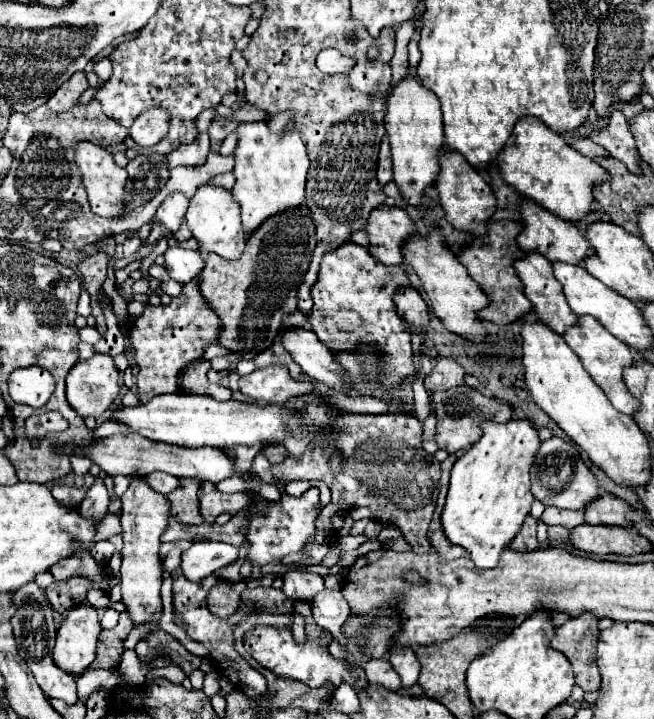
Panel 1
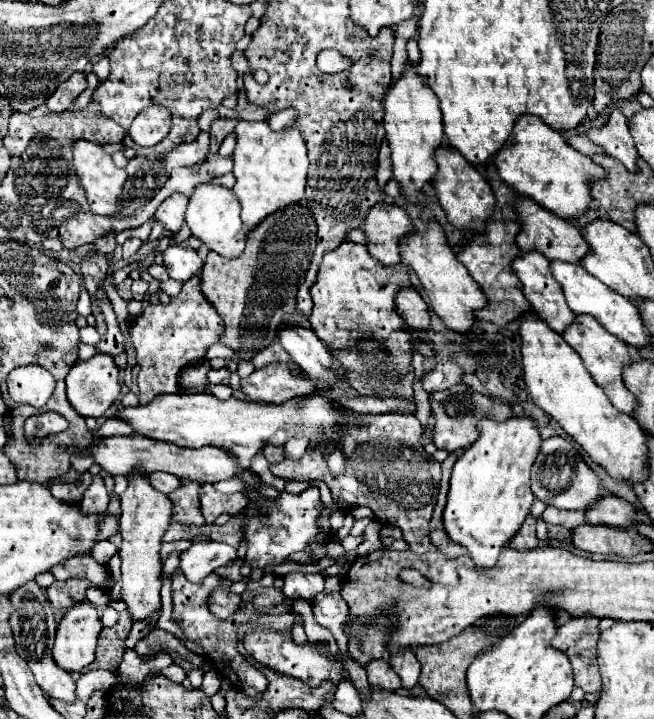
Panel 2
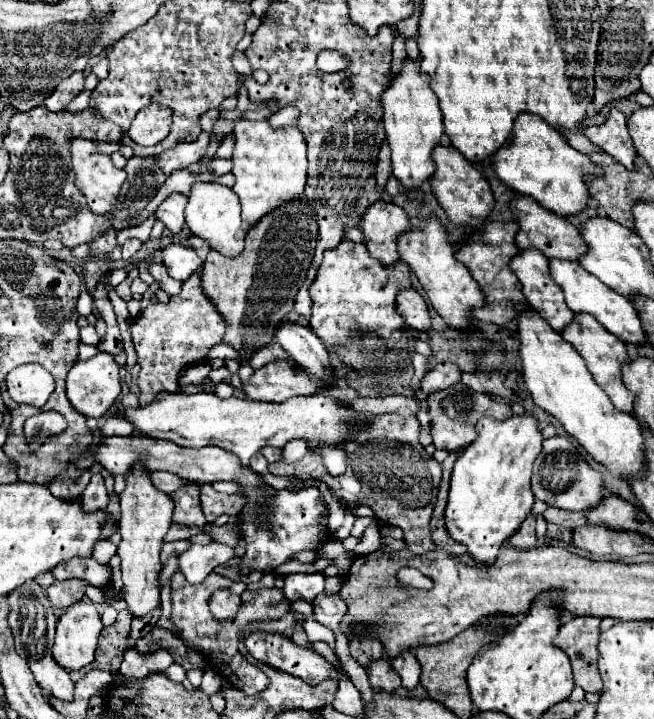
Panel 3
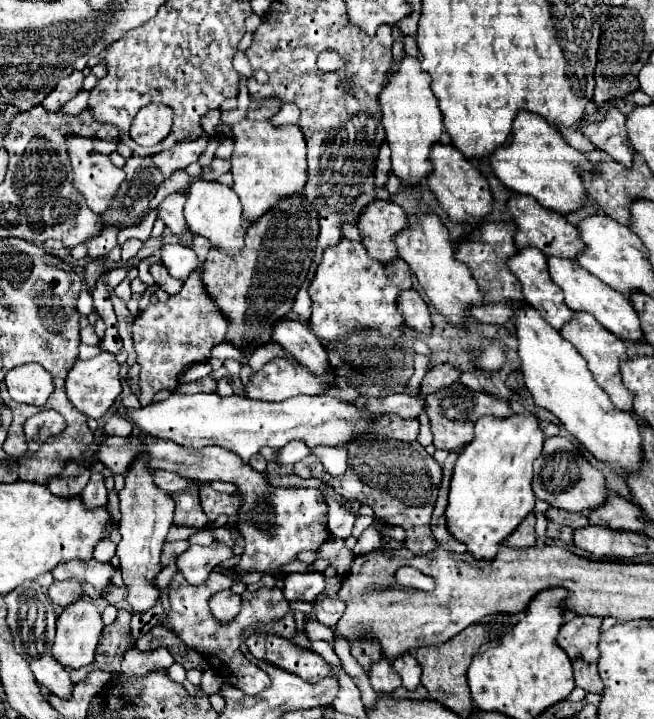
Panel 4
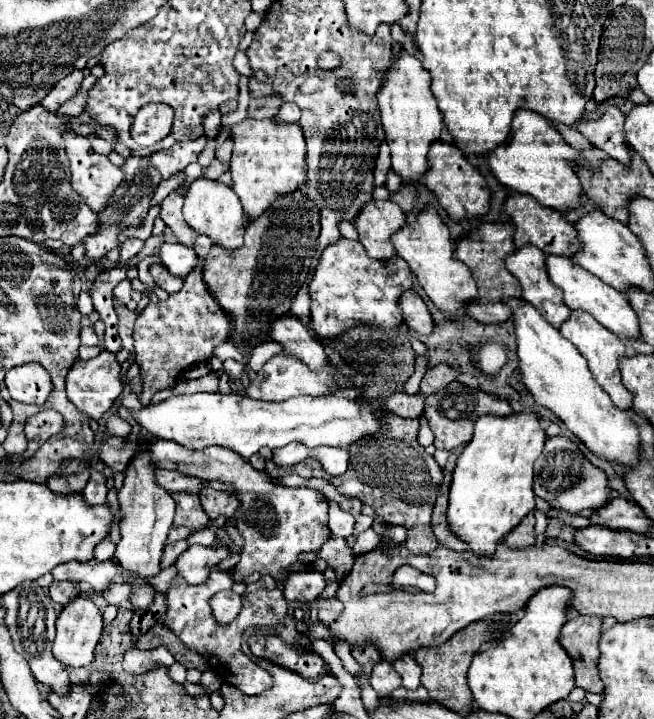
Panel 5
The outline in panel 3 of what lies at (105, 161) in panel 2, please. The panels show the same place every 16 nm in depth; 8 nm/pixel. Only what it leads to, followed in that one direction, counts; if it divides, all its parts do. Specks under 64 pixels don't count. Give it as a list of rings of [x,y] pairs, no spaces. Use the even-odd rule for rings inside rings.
[[[76,138],[70,140],[70,156],[72,168],[76,176],[76,186],[84,192],[88,206],[94,214],[106,214],[114,208],[114,198],[122,182],[126,180],[126,172],[116,168],[110,156],[100,154],[90,140]]]

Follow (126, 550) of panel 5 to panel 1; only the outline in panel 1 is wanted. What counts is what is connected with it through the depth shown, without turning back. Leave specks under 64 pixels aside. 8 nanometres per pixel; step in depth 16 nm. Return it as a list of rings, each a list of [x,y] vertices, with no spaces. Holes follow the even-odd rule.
[[[132,476],[128,490],[120,496],[122,500],[122,602],[132,622],[146,622],[150,632],[158,630],[158,618],[162,612],[160,586],[162,586],[162,564],[160,564],[160,538],[168,528],[170,500],[150,488],[144,476]]]

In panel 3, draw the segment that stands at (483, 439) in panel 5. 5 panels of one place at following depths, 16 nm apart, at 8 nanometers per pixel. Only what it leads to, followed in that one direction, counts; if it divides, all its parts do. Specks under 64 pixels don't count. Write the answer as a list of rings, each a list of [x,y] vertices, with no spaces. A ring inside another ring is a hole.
[[[530,414],[510,416],[508,420],[484,416],[476,424],[476,440],[464,448],[456,460],[444,518],[450,536],[466,544],[476,562],[492,564],[498,556],[498,548],[532,512],[534,494],[530,478],[532,464],[542,452],[542,440],[538,422]]]

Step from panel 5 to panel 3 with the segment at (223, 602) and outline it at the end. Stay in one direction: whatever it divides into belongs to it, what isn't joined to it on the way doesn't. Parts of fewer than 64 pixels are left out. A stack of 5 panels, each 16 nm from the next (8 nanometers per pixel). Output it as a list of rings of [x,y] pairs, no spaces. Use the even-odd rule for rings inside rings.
[[[218,590],[210,598],[210,610],[218,620],[232,620],[242,606],[242,600],[232,590]]]

